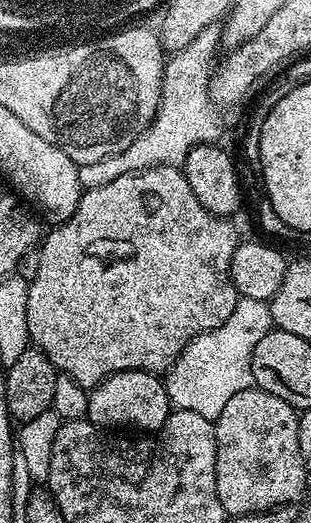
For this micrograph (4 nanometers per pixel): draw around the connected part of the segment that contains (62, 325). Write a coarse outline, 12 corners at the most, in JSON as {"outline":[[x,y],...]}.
{"outline":[[185,172],[85,190],[28,335],[88,391],[165,374],[239,295]]}

